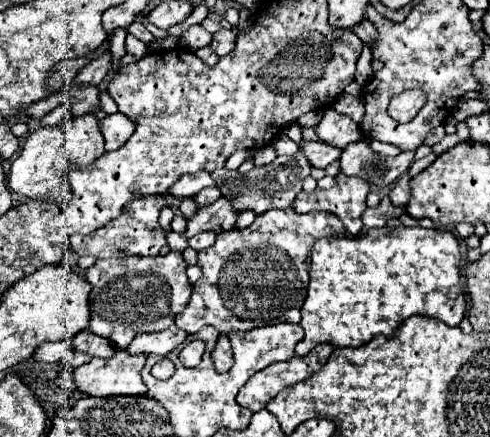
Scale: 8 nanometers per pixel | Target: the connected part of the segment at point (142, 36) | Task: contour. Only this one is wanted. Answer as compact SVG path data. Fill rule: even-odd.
M133 22L129 28L127 28L129 32L133 32L141 42L145 42L145 44L149 44L149 42L153 42L153 36L149 34L149 30L141 24L141 22Z

